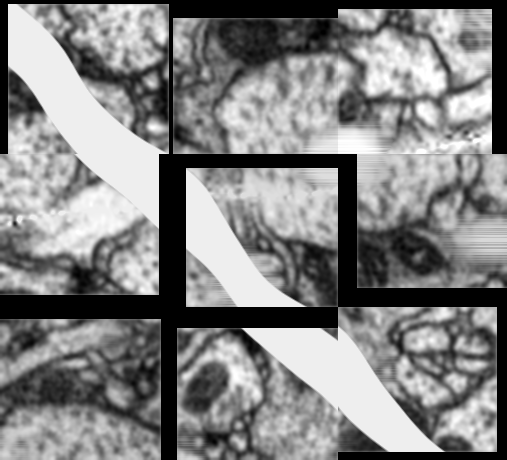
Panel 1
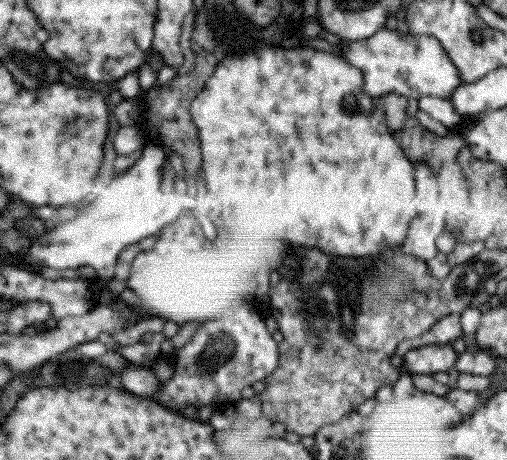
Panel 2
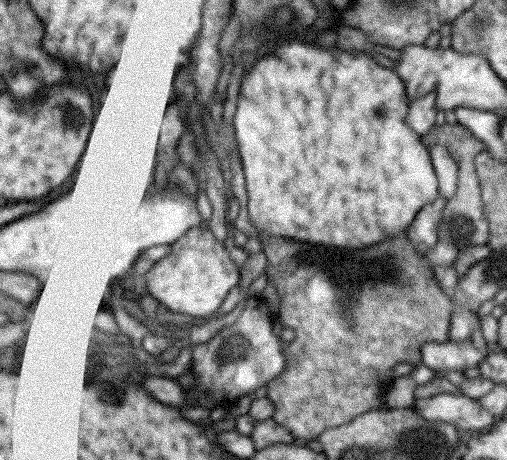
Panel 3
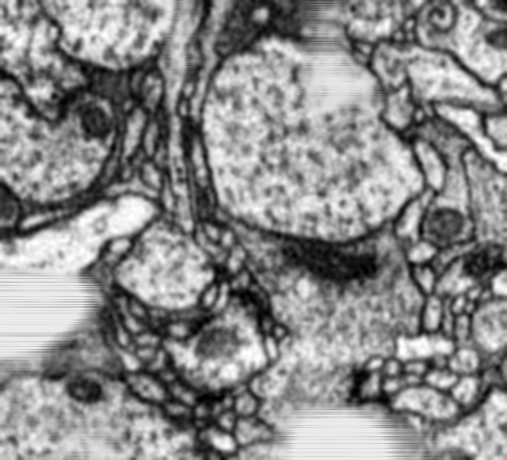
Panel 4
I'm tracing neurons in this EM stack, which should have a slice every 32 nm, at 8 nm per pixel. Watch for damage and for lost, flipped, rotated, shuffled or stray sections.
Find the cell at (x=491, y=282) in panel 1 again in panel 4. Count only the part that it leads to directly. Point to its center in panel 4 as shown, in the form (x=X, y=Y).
(x=462, y=324)

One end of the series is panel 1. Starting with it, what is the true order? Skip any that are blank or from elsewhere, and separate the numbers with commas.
1, 2, 3, 4

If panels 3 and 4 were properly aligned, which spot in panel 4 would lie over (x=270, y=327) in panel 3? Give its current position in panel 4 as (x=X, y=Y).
(x=256, y=324)

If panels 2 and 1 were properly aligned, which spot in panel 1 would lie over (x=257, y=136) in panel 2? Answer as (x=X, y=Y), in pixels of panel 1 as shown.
(x=273, y=147)

